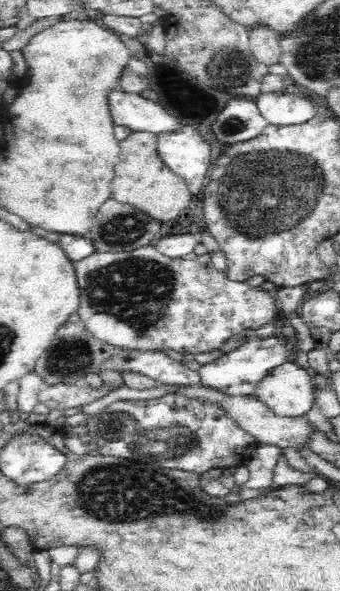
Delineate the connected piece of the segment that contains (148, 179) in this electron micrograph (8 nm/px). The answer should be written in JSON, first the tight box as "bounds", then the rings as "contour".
{"bounds":[112,132,191,222],"contour":[[[133,132],[119,143],[119,160],[112,180],[112,197],[140,210],[152,221],[172,222],[185,212],[191,200],[188,186],[160,161],[156,153],[157,136],[151,132]]]}

